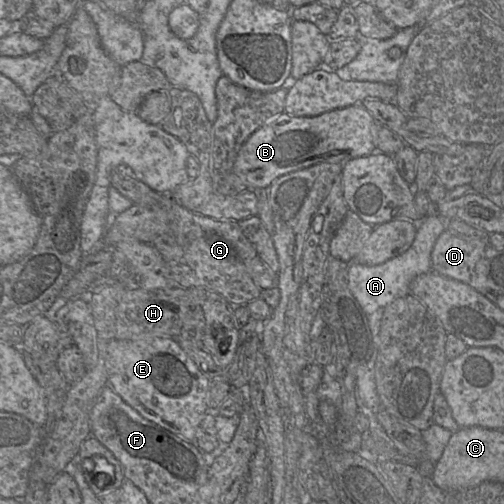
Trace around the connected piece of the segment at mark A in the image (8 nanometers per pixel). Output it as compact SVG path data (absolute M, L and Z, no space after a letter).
M432 213L432 214L429 214L427 215L425 218L422 219L421 222L418 223L418 229L417 229L417 233L416 233L416 236L415 236L415 239L413 241L413 244L411 245L411 247L406 251L404 252L403 254L395 257L395 258L392 258L382 264L379 264L379 265L373 265L373 266L369 266L369 265L363 265L363 264L360 264L356 261L351 261L349 263L349 266L348 266L348 273L347 273L347 282L348 282L348 287L351 291L351 293L354 295L354 297L357 299L357 301L359 302L360 306L362 307L366 317L367 317L367 320L369 322L369 326L370 326L370 330L371 330L371 333L372 333L372 338L373 338L373 352L372 352L372 356L374 354L374 349L376 350L379 350L380 348L380 326L381 326L381 320L382 320L382 316L383 316L383 313L384 313L384 310L385 308L387 307L387 305L389 305L391 302L393 302L394 300L396 300L397 298L399 297L403 297L405 295L407 295L409 292L410 292L410 284L411 282L419 275L422 275L422 274L425 274L425 273L428 273L431 271L432 269L432 261L431 261L431 254L432 254L432 250L434 248L434 245L438 239L438 237L442 234L442 232L444 230L447 229L447 221L445 219L443 219L440 215L436 214L436 213Z

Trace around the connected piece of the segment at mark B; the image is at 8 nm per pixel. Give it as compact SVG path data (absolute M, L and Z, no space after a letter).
M357 103L318 116L292 116L285 111L261 126L240 148L234 173L248 189L266 189L278 177L329 162L341 163L376 152L375 127L371 113Z

